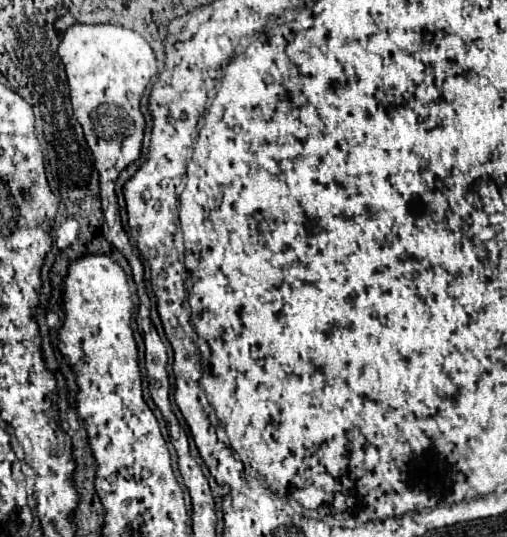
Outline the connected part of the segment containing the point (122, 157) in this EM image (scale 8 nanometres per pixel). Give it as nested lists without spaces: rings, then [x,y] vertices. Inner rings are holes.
[[[71,25],[59,45],[59,57],[65,65],[67,81],[69,81],[69,97],[73,103],[73,111],[77,121],[85,131],[85,139],[95,159],[95,169],[99,171],[99,185],[103,195],[107,197],[109,189],[115,189],[115,181],[119,173],[141,155],[141,141],[145,133],[145,119],[139,111],[139,99],[149,83],[149,79],[157,73],[155,53],[151,51],[149,43],[135,31],[119,27],[119,25]]]

